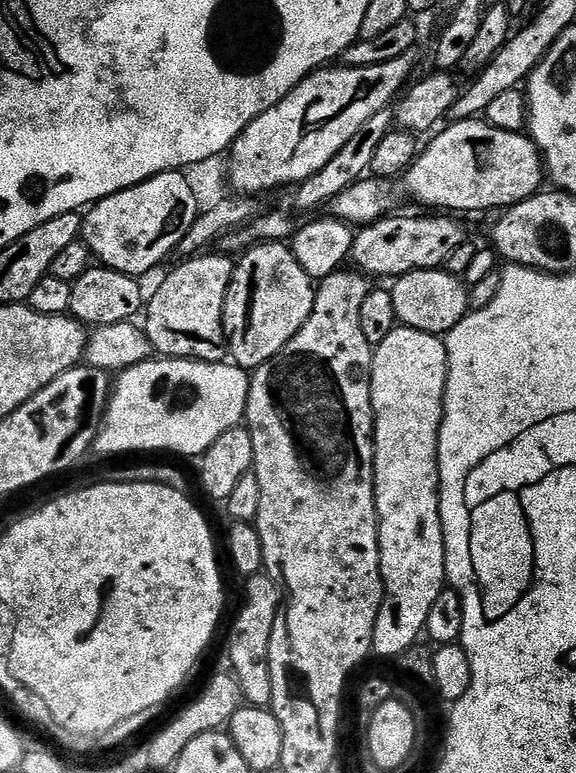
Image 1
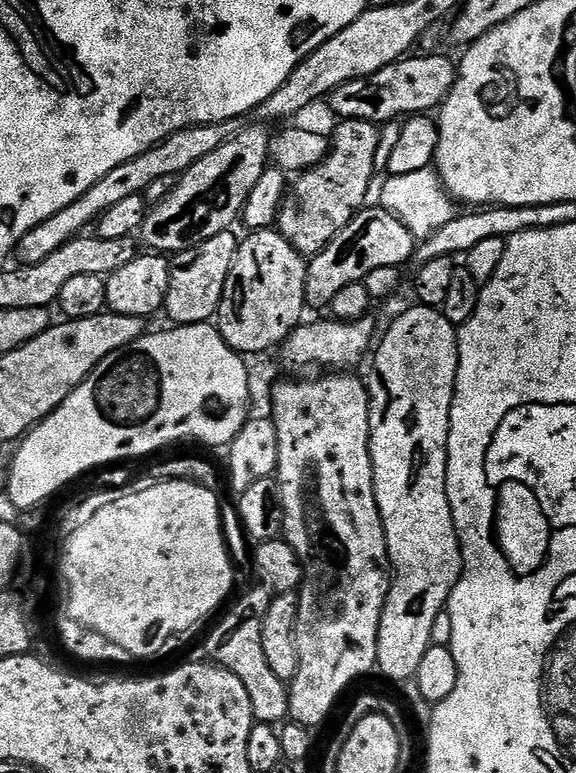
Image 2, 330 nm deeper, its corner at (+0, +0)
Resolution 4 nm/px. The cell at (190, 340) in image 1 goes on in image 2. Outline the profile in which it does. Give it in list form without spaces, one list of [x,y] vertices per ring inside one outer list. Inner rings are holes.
[[[229,230],[214,234],[214,238],[206,238],[206,242],[190,250],[175,253],[168,269],[168,293],[163,307],[173,325],[207,324],[219,313],[226,278],[230,274],[230,266],[238,247],[238,236],[234,233],[235,231]]]

